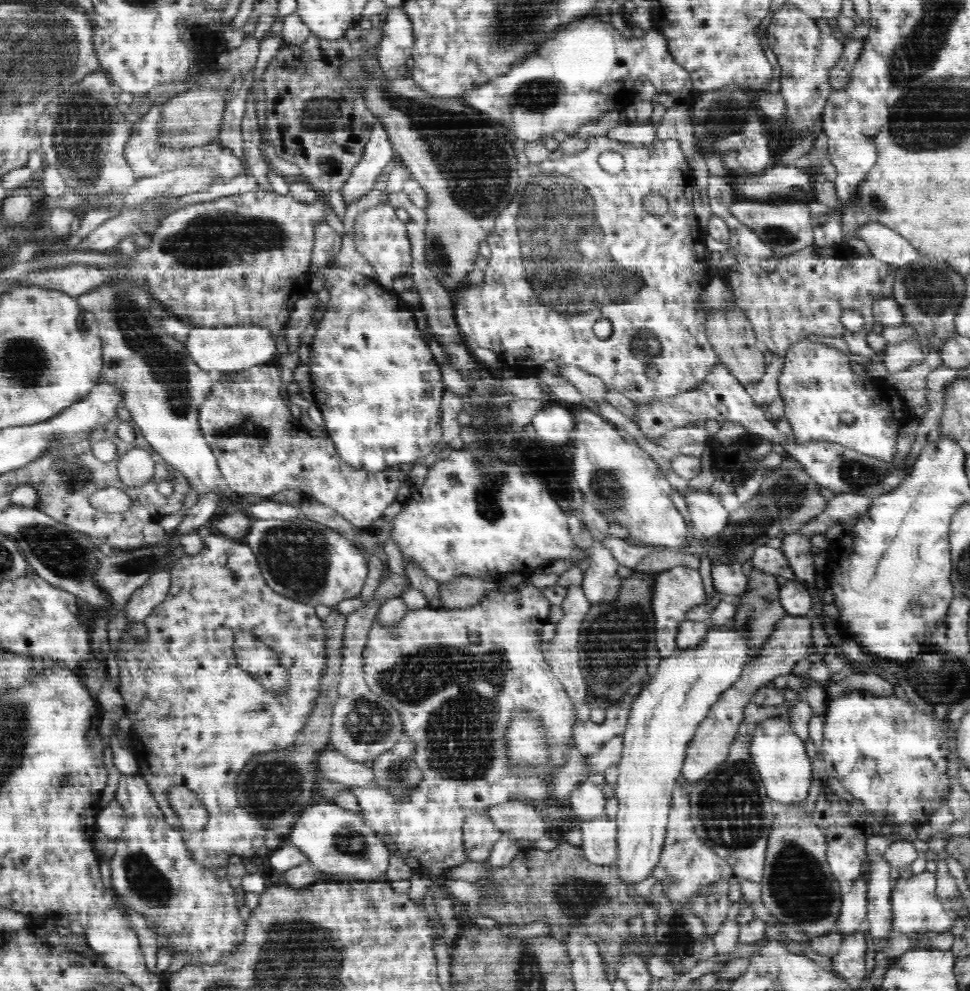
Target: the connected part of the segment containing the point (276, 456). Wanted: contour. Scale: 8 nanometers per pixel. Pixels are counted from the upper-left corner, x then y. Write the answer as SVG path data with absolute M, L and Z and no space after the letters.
M276 362L258 364L236 373L232 383L215 380L210 394L206 395L198 413L201 431L217 458L217 465L233 495L258 494L271 498L282 490L294 490L302 498L317 500L334 509L354 527L370 529L374 521L381 518L386 509L397 501L397 493L408 481L408 473L400 468L386 468L382 472L366 472L352 468L341 459L330 436L310 436L310 432L296 422L290 407L284 403L280 389L281 370Z

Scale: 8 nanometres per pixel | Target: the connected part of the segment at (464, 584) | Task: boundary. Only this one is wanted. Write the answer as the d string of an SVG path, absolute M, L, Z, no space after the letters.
M464 576L458 580L450 580L446 584L438 584L441 603L448 610L473 607L490 595L490 592L498 591L499 587L497 581L472 576Z

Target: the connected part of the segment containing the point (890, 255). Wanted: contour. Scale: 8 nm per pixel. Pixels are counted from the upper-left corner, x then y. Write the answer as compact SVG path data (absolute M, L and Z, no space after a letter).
M868 221L855 232L854 237L864 240L871 255L890 267L900 268L924 257L900 234L879 222Z

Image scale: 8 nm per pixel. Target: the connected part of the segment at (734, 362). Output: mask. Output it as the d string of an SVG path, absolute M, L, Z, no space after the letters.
M735 303L724 306L722 310L712 309L705 320L706 336L718 355L720 363L738 379L742 385L757 383L765 375L767 365L763 352L757 347L756 335L748 316Z

